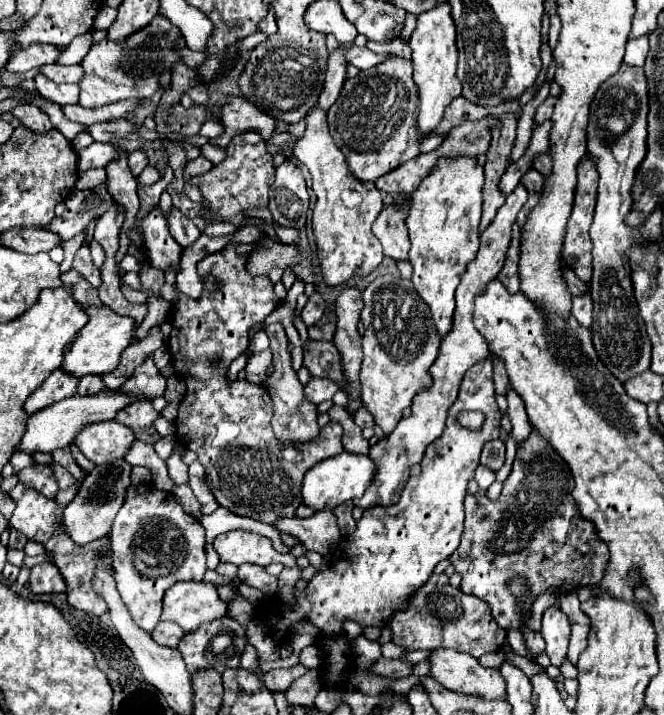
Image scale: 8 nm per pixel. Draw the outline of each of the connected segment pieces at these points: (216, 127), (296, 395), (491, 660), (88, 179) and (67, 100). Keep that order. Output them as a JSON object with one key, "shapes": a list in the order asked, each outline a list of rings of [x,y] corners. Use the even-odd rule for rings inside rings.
{"shapes":[[[[207,120],[207,122],[203,124],[203,128],[201,128],[199,134],[201,134],[201,136],[207,136],[207,138],[219,138],[219,136],[223,134],[223,128],[221,128],[221,124],[215,122],[215,120]]],[[[271,324],[265,328],[267,336],[269,336],[270,346],[273,353],[273,372],[267,376],[265,386],[267,392],[271,394],[271,400],[275,404],[275,416],[273,416],[273,432],[281,442],[307,442],[313,440],[319,434],[319,424],[317,424],[317,406],[307,402],[305,394],[303,394],[303,386],[297,380],[295,370],[291,368],[291,354],[289,354],[289,338],[285,334],[283,324]]],[[[502,651],[490,652],[481,656],[478,661],[484,667],[498,670],[499,666],[505,661],[505,657]]],[[[94,168],[78,173],[75,188],[78,190],[99,188],[107,179],[105,168]]],[[[43,74],[35,76],[35,84],[37,84],[37,90],[41,92],[43,98],[47,98],[59,106],[77,104],[77,100],[79,100],[79,86],[77,84],[55,84],[55,82],[49,82]]]]}

